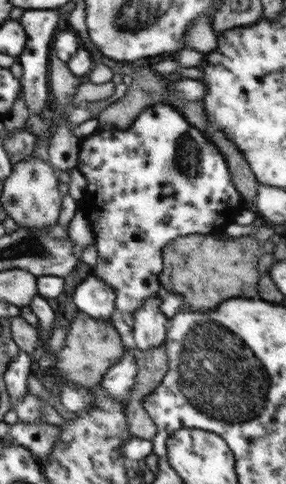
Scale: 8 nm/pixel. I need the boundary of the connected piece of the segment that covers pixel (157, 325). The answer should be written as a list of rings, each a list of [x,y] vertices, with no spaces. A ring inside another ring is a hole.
[[[160,288],[155,296],[147,297],[140,304],[141,308],[135,309],[132,326],[134,327],[134,340],[138,351],[155,348],[166,339],[167,331],[164,330],[166,318],[158,305],[160,305],[160,295],[166,290]]]

